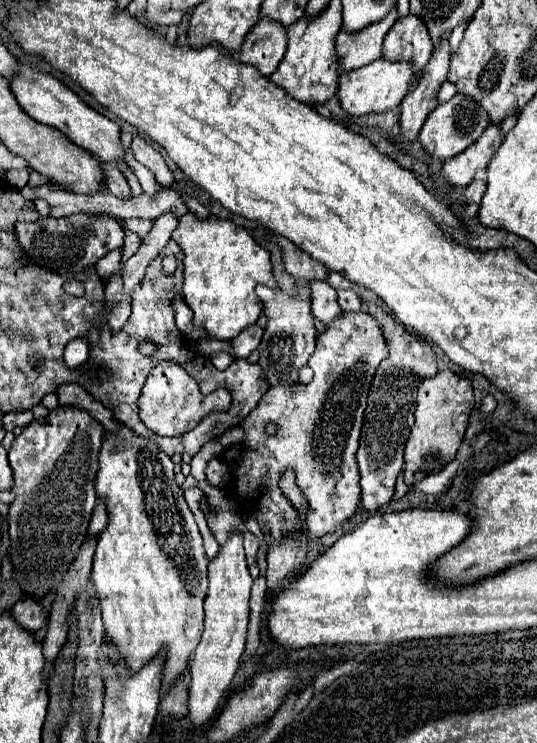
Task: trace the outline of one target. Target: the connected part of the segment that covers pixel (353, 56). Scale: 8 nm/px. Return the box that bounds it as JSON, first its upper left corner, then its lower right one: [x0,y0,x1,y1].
[337,6,399,70]

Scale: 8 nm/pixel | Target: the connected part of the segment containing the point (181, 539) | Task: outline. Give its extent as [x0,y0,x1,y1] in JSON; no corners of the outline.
[91,426,207,688]

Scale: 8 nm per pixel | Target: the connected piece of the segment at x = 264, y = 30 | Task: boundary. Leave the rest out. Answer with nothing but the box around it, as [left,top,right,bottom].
[239,18,287,76]

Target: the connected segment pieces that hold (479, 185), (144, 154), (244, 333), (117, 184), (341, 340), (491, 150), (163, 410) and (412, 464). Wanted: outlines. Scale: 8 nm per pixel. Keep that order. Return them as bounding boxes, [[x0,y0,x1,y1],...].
[[465,178,487,204],[131,136,173,186],[231,324,263,358],[101,162,131,198],[223,312,389,544],[443,124,503,188],[137,360,231,436],[405,370,475,484]]

